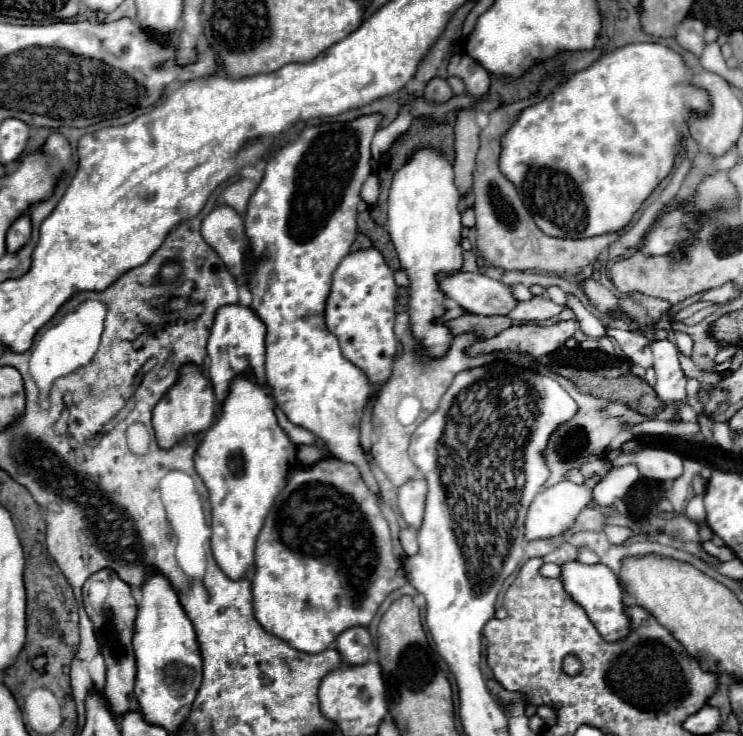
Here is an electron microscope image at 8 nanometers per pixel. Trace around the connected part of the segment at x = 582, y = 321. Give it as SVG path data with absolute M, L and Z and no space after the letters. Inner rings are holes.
M567 295L567 307L574 312L576 320L586 336L598 339L606 335L606 326L574 295Z

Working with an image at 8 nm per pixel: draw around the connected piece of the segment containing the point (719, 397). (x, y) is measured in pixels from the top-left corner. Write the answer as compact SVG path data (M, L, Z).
M711 391L711 393L703 399L703 401L705 401L705 413L713 413L723 399L725 399L725 395L723 395L721 391Z

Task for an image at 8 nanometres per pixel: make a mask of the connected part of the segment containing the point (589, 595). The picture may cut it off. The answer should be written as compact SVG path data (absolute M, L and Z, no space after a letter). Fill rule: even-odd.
M579 561L573 563L565 563L561 567L563 571L563 587L565 591L573 597L573 601L577 601L587 617L591 619L591 623L595 625L595 629L603 635L603 639L607 641L619 641L627 637L627 631L631 631L631 617L627 615L627 603L625 603L625 591L623 591L623 583L619 583L619 577L605 565L583 565Z

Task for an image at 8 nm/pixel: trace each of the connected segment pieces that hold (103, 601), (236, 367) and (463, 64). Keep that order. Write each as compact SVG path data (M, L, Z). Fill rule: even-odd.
M101 569L87 579L87 583L83 587L83 605L85 605L85 611L95 625L99 649L101 649L101 655L105 657L105 665L107 665L105 697L109 699L113 713L121 715L125 711L137 709L137 699L135 699L135 693L133 693L135 655L133 655L133 645L131 645L133 621L135 621L135 615L137 615L137 603L131 595L131 587L127 583L123 583L123 579L119 579L119 575L115 575L115 571ZM97 583L101 583L101 585L97 585ZM97 587L103 589L105 595L101 595L101 591L97 593L95 591Z
M241 303L223 305L217 309L215 323L211 327L211 337L207 341L207 353L211 357L209 379L215 389L215 397L221 403L229 391L229 383L235 375L245 373L251 381L265 385L265 325L251 307Z
M457 53L449 59L447 73L463 79L467 93L473 95L475 99L489 93L489 83L491 83L489 73L479 63L475 63L471 57L467 57L465 53Z

